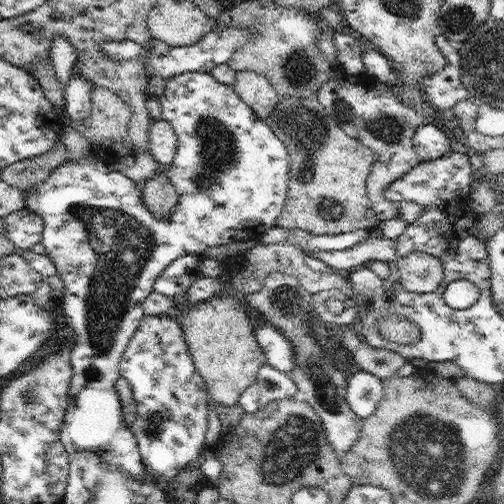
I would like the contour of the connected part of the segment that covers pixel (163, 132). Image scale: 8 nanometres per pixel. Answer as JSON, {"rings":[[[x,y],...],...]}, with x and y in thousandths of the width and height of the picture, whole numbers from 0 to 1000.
{"rings":[[[325,234],[302,238],[296,254],[294,296],[308,321],[337,329],[351,304],[351,266],[343,250]]]}

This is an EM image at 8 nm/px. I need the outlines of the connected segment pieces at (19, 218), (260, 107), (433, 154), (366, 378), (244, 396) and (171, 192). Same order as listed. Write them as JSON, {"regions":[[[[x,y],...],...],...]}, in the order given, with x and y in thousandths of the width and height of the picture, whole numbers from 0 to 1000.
{"regions":[[[[52,409],[8,435],[12,468],[30,484],[34,500],[48,500],[81,480],[89,446],[85,433]]],[[[496,139],[468,141],[462,173],[472,192],[522,240],[544,222],[554,187],[526,151]]],[[[857,244],[833,248],[819,270],[819,292],[835,321],[889,308],[895,298],[893,286],[893,268]]],[[[714,736],[688,750],[687,798],[718,831],[740,823],[762,778],[754,750]]],[[[534,726],[516,730],[508,754],[480,778],[470,798],[488,819],[522,812],[538,794],[595,786],[579,748]]],[[[315,339],[280,363],[284,403],[313,437],[337,437],[353,405],[355,385],[347,377],[335,343]]]]}

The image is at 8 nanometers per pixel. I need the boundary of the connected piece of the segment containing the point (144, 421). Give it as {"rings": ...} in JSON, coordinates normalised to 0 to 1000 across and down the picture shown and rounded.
{"rings":[[[286,625],[278,649],[254,681],[236,738],[258,762],[270,796],[272,825],[252,843],[266,861],[290,933],[323,962],[331,962],[357,935],[389,913],[403,893],[407,863],[413,855],[411,770],[401,744],[383,722],[381,706],[361,651],[353,639],[337,635],[329,625]]]}

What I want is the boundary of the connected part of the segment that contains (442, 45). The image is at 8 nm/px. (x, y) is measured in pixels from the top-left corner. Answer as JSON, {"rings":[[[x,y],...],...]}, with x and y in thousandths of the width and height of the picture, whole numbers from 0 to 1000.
{"rings":[[[877,67],[863,71],[863,85],[883,111],[887,129],[869,143],[841,151],[835,171],[851,204],[875,220],[901,214],[913,198],[940,192],[915,161],[911,97],[901,95]]]}

